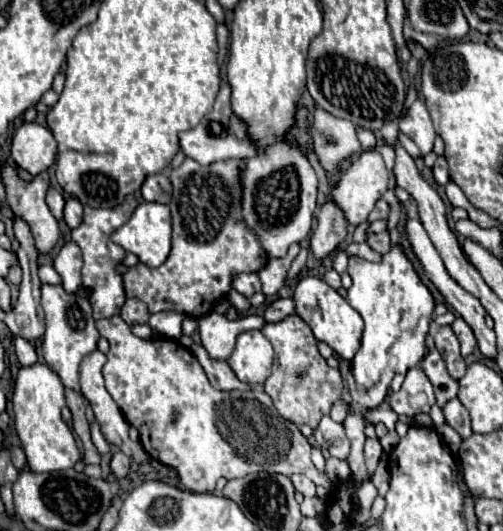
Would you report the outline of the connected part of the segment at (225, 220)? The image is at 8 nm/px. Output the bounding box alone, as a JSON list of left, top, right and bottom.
[124,159,268,317]

